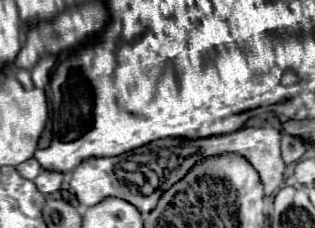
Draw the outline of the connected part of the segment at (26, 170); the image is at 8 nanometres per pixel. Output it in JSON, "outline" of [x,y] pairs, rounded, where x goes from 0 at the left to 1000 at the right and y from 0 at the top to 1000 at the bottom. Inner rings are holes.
{"outline":[[[92,693],[92,702],[79,702],[73,719],[60,719],[60,728],[54,728],[54,746],[67,754],[67,772],[73,772],[73,781],[105,789],[105,781],[130,754],[130,728],[124,728],[124,711],[117,711],[111,693]]]}

